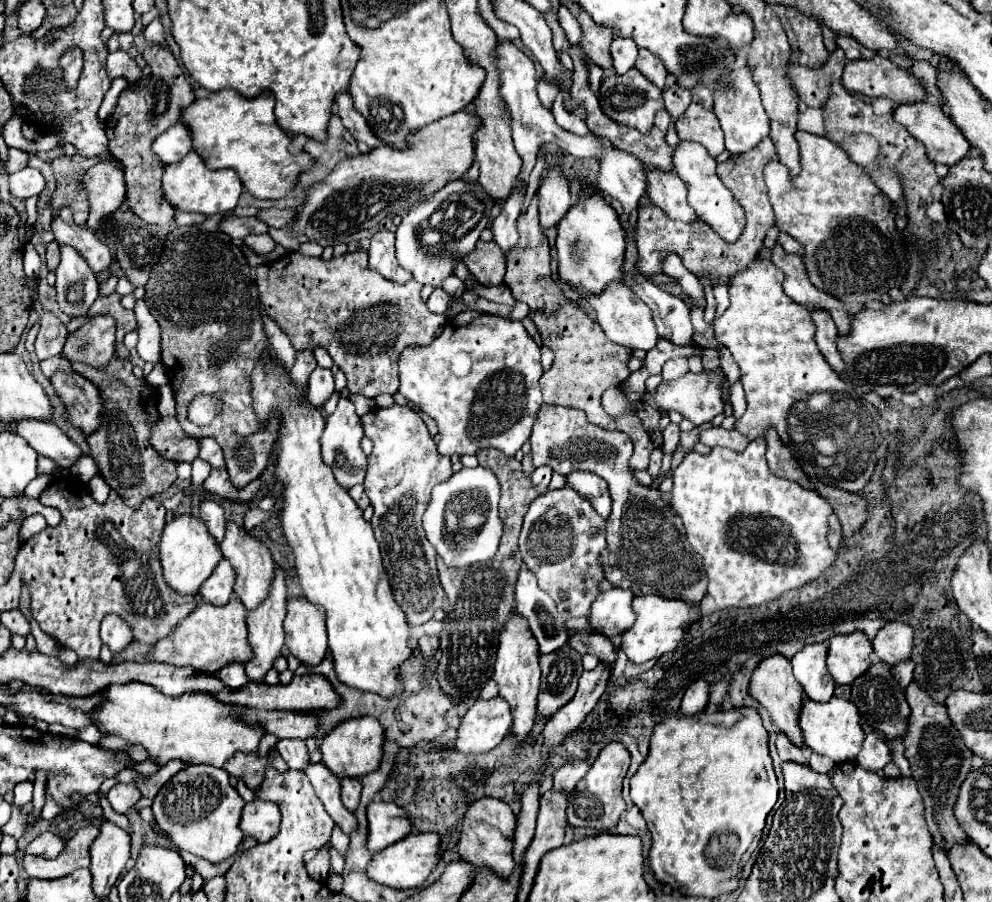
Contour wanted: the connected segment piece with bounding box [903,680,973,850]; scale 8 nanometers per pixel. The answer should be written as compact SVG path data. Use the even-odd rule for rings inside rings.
M915 680L907 686L905 694L911 704L909 728L903 738L905 758L909 760L909 764L913 768L913 778L917 780L919 792L925 798L925 820L927 820L929 832L943 850L949 850L955 842L963 842L967 838L963 828L959 826L959 822L953 816L953 804L955 804L955 798L957 798L957 792L959 792L963 780L971 772L973 754L961 742L961 736L953 728L953 724L947 716L947 708L943 704L931 700L931 696L927 696L927 692L921 692L921 688L919 688L919 684L915 684Z

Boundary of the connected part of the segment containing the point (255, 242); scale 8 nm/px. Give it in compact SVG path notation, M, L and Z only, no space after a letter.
M261 234L261 236L247 236L245 238L245 244L259 252L259 254L269 254L275 250L275 240L269 236L269 234Z

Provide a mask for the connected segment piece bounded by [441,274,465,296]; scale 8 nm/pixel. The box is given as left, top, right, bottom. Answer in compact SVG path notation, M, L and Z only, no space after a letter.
M453 274L453 276L449 276L449 278L445 278L443 280L443 284L441 284L441 288L445 288L451 296L455 296L455 294L459 294L459 292L463 292L463 288L465 288L465 284Z

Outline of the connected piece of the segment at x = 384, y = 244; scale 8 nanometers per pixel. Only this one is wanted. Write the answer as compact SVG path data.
M381 230L371 236L369 246L369 268L381 272L387 280L405 284L411 280L411 272L399 266L395 258L395 234Z

